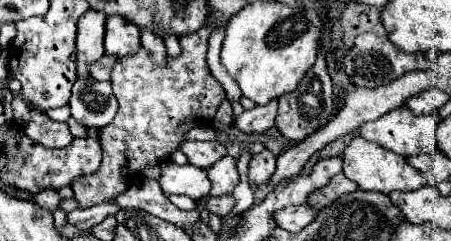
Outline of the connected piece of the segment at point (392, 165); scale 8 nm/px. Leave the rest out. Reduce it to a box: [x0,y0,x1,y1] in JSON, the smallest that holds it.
[343,137,425,193]

